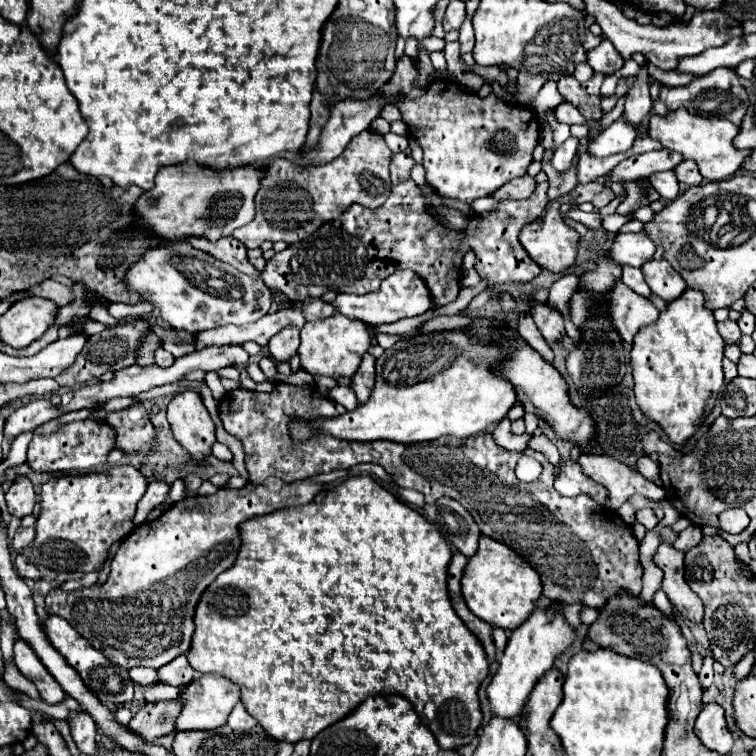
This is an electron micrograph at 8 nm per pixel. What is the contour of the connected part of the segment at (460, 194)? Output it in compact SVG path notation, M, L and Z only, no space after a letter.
M404 56L398 60L388 88L408 96L404 104L396 106L402 112L404 124L424 150L426 184L438 196L472 202L494 194L512 178L526 174L540 134L536 112L520 104L498 102L494 94L480 100L476 94L466 92L452 80L438 80L420 90L412 84L416 74L418 70L414 62Z

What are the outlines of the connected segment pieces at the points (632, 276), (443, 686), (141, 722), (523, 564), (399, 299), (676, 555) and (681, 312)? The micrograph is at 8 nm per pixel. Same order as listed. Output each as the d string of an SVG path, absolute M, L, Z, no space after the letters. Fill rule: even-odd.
M624 266L624 276L622 276L622 282L632 288L636 294L644 296L644 298L650 298L652 296L652 290L648 288L648 284L644 282L644 276L638 268L632 268L632 266Z
M354 476L348 478L344 484L320 492L310 504L306 506L288 506L278 512L252 518L240 526L242 548L238 552L238 560L230 572L222 572L204 592L200 604L196 608L196 632L192 636L192 648L186 654L188 662L194 670L202 674L220 674L236 682L242 690L242 704L252 716L260 722L260 726L276 740L312 740L318 732L336 724L342 716L354 712L358 704L362 704L368 696L404 696L414 704L414 710L422 718L422 722L432 730L436 742L444 750L454 750L458 746L470 744L478 736L478 726L482 722L480 698L478 688L488 676L490 662L478 638L466 628L466 624L454 612L450 598L448 598L448 564L452 560L452 548L446 540L428 524L424 516L412 510L408 504L394 498L388 490L384 490L374 478L370 476ZM434 702L436 716L426 720L424 706Z
M162 700L148 702L140 712L130 720L128 728L140 732L144 740L156 740L164 734L172 734L176 730L176 718L182 710L182 700Z
M482 536L476 556L472 556L466 564L462 578L462 594L468 608L480 620L486 620L488 624L504 630L514 630L536 608L536 602L542 594L542 582L538 572L526 560L522 560L522 556L518 556L504 544Z
M398 270L390 274L376 292L364 295L338 293L331 305L352 320L362 320L366 324L388 324L410 316L422 316L432 304L432 298L426 290L428 288L424 288L420 276L416 276L412 270Z
M660 544L652 560L664 572L664 592L668 600L684 618L702 624L704 604L684 580L684 552L674 550L672 544Z
M688 288L678 300L672 300L658 322L642 328L634 338L630 358L636 404L646 418L662 426L670 442L686 444L704 422L704 408L714 386L724 384L724 340L716 330L712 312L704 306L704 296Z

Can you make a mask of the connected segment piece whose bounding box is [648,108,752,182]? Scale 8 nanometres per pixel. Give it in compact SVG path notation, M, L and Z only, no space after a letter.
M678 108L676 112L668 112L666 116L654 114L650 118L648 134L652 138L660 140L664 148L680 152L684 158L692 158L698 164L698 170L706 180L720 182L720 180L728 180L734 174L738 174L742 170L742 164L752 154L752 150L736 150L734 148L732 142L734 142L738 130L740 130L740 126L732 124L730 120L724 120L718 116L710 116L710 118L692 116L692 114L684 112L682 108Z

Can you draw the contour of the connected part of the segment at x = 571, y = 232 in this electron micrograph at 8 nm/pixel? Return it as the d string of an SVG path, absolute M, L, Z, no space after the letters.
M558 208L548 210L546 216L524 226L520 232L520 244L528 256L554 274L566 272L576 262L578 242L580 234L564 222Z

